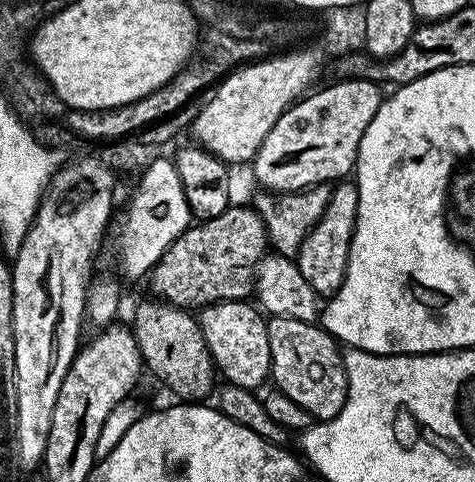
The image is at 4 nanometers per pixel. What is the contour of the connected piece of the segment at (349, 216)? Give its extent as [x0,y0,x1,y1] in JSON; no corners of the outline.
[295,181,359,297]

